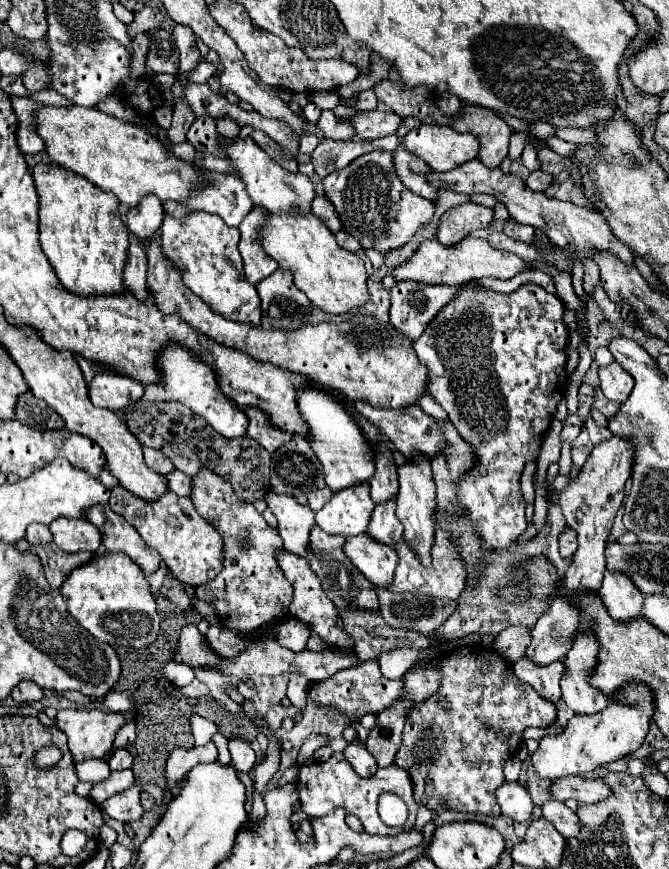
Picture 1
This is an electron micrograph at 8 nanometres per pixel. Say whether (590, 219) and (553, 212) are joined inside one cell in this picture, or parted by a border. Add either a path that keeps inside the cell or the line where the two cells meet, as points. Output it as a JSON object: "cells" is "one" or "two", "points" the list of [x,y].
{"cells":"one","points":[[588,216]]}

